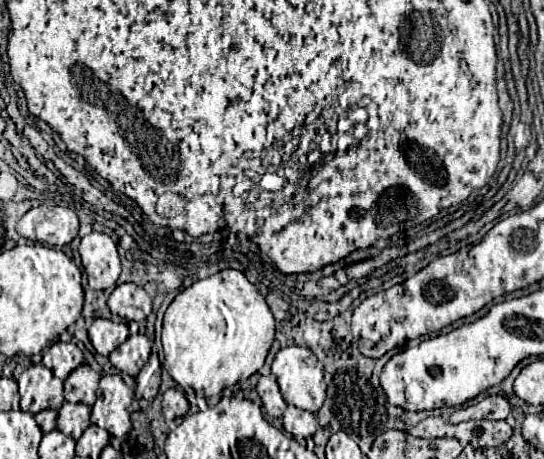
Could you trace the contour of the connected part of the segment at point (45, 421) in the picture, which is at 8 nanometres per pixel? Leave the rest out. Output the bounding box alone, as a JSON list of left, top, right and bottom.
[34,409,58,433]

